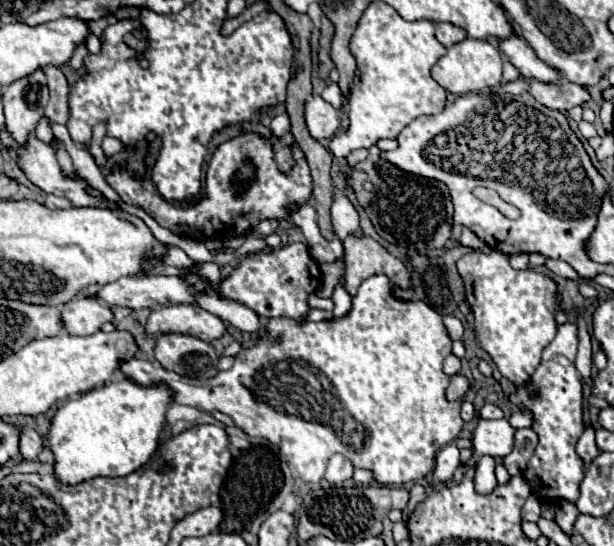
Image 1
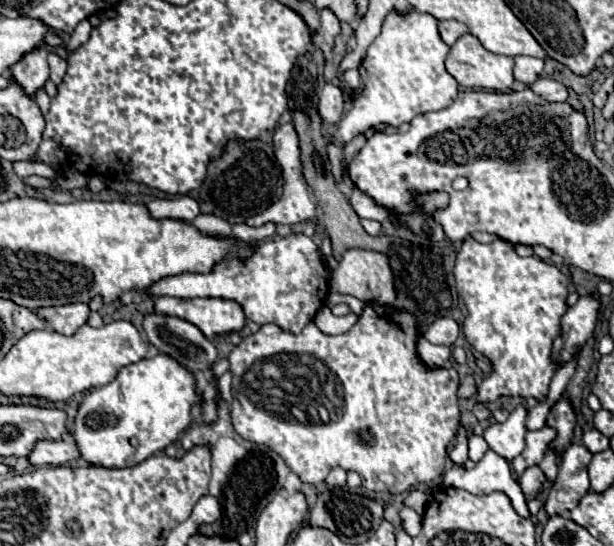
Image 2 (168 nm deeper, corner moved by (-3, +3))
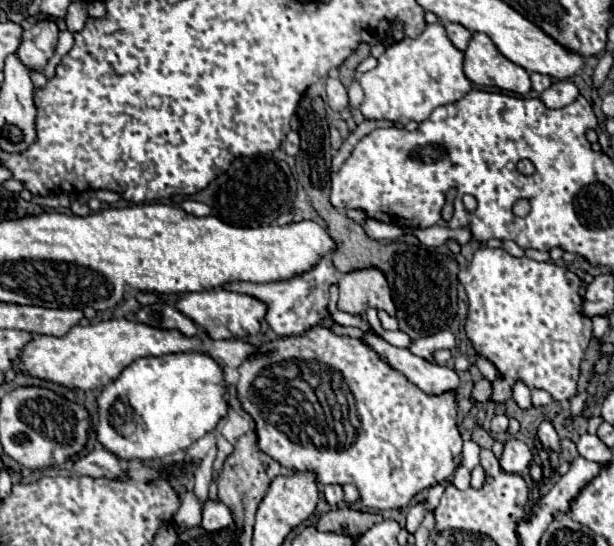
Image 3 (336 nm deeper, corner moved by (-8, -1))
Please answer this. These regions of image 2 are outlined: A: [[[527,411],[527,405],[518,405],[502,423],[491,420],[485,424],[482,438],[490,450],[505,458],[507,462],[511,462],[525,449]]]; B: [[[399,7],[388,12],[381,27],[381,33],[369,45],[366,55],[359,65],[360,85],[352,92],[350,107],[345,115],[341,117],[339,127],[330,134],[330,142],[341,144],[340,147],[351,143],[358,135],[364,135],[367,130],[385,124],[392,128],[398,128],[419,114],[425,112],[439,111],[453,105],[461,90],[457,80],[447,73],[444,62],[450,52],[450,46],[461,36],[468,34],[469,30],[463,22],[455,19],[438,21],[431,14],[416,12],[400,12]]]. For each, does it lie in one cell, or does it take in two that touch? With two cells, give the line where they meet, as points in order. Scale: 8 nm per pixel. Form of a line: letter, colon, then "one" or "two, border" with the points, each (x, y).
A: one
B: two, border (438, 21), (437, 31), (440, 38), (449, 47)

